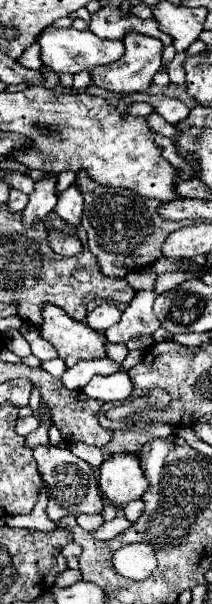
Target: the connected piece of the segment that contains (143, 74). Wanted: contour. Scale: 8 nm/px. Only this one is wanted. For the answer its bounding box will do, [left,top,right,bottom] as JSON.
[90,32,162,94]

